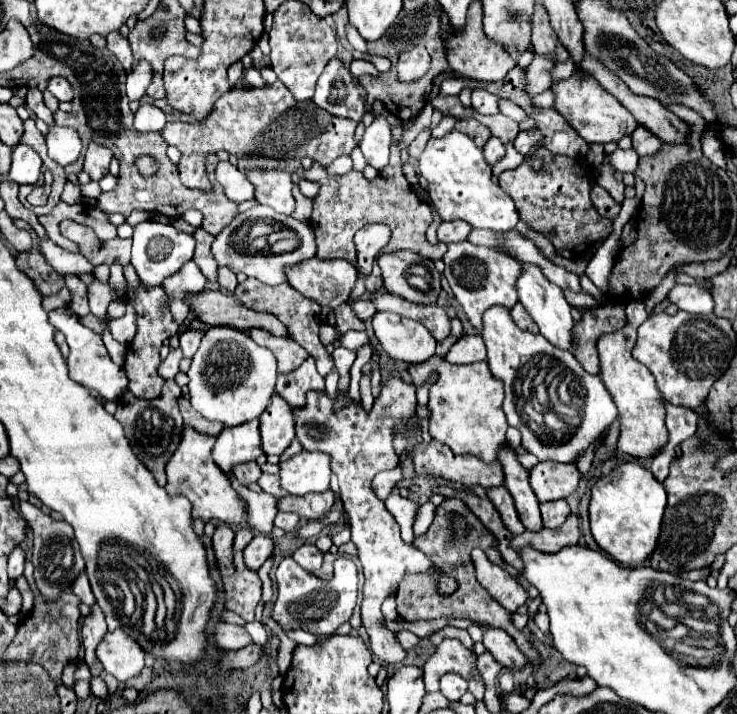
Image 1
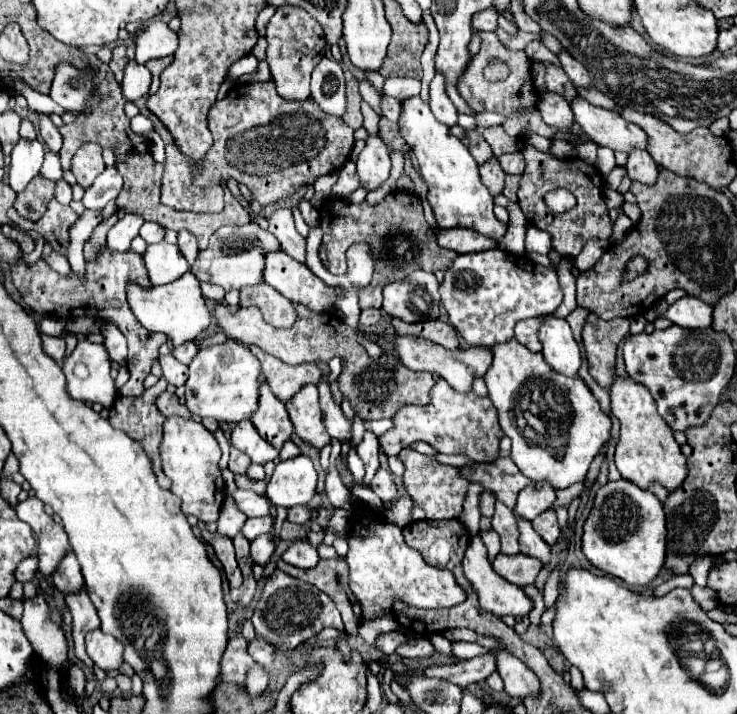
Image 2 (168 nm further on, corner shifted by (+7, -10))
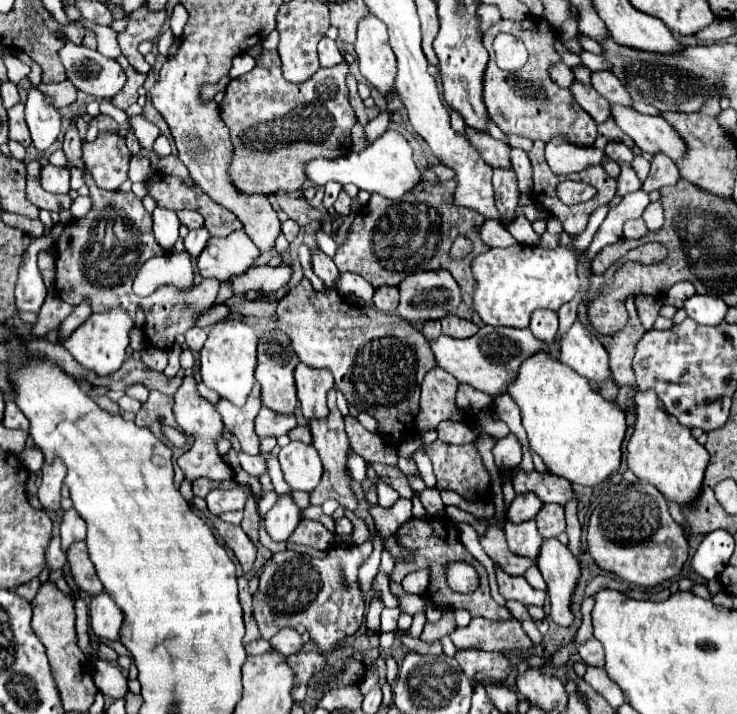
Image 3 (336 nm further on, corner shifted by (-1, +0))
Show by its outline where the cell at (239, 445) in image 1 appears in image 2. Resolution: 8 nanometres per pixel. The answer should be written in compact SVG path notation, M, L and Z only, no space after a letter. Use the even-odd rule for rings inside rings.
M250 420L234 424L232 442L238 450L244 450L256 464L264 464L278 456L278 450L274 450L274 446L268 446L268 442L264 442L264 438L260 438L258 430L252 426Z

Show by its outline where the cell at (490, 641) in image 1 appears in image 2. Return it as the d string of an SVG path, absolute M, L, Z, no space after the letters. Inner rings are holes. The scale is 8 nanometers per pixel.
M496 652L496 666L508 696L528 698L540 694L540 680L536 680L536 674L532 674L532 670L510 652Z

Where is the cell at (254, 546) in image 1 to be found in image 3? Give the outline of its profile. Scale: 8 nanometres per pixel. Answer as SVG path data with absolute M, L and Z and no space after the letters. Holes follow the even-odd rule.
M290 494L280 496L274 508L264 516L266 532L274 542L284 542L300 522L300 510L292 504Z

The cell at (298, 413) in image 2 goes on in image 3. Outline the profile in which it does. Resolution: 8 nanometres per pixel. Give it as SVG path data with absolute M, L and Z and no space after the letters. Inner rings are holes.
M332 388L328 392L328 416L326 418L312 418L308 422L310 426L310 432L312 432L312 446L318 450L320 458L322 458L322 464L324 464L324 476L322 476L322 482L316 486L316 490L310 494L310 504L312 506L320 506L322 502L326 502L328 498L334 498L338 500L346 510L356 510L358 504L356 504L356 498L350 490L350 480L346 476L346 454L348 454L348 436L344 432L344 420L342 420L342 414L340 410L336 408L336 390Z

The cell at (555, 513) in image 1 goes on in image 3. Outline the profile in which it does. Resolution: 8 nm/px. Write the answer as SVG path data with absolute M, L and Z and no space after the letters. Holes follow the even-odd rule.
M544 504L540 512L536 514L538 532L544 538L556 538L560 532L564 532L564 508L562 504Z

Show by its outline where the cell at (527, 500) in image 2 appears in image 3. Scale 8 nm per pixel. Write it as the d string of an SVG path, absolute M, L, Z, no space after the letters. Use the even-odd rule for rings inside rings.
M526 492L526 494L518 494L512 502L512 506L508 508L508 518L512 522L524 522L530 520L538 514L538 510L542 508L542 500L534 494L534 492Z

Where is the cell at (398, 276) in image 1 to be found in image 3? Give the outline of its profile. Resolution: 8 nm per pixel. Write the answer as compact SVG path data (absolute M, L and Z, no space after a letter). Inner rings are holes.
M424 270L424 272L410 274L398 284L398 290L400 290L398 314L408 322L438 320L446 314L452 314L460 304L458 284L448 270Z

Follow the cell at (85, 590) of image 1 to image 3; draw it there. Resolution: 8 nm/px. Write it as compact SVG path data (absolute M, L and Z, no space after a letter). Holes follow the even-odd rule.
M76 510L64 512L60 536L62 536L62 550L64 552L68 552L68 548L74 542L80 542L86 538L86 524L84 524L84 520L80 520L80 516L76 516Z

